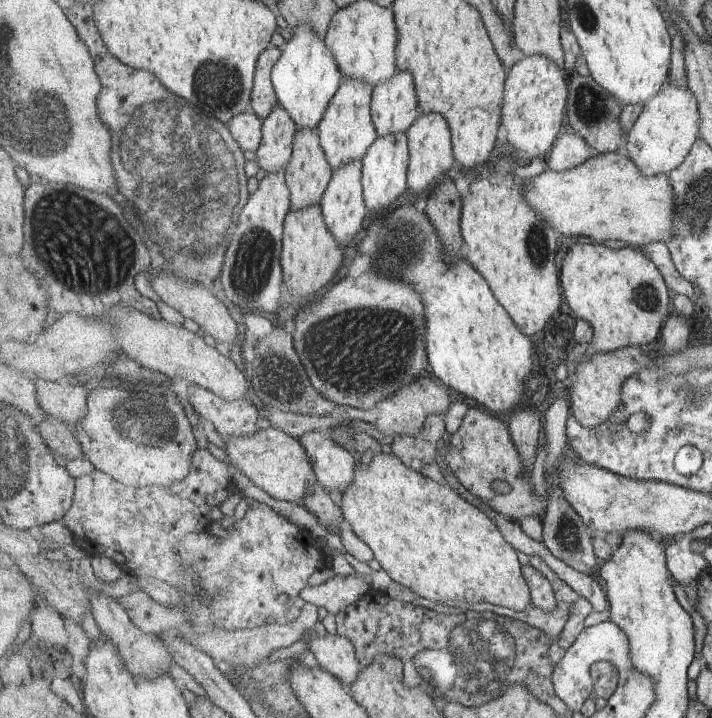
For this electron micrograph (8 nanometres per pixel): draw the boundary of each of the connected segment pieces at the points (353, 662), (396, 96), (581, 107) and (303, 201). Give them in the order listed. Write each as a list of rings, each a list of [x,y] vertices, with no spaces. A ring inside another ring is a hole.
[[[312,634],[309,649],[319,666],[332,672],[346,687],[352,685],[363,669],[357,646],[339,634],[326,634],[321,638]]]
[[[398,70],[394,77],[391,77],[384,83],[379,83],[374,88],[374,94],[372,95],[372,119],[379,137],[387,136],[391,133],[406,133],[420,114],[421,108],[418,103],[418,92],[411,71]]]
[[[575,73],[569,78],[568,87],[568,122],[569,125],[583,137],[591,147],[600,153],[617,152],[623,144],[628,144],[628,134],[622,128],[621,116],[623,106],[613,98],[612,94],[602,87],[594,76],[583,76]]]
[[[298,129],[294,138],[294,154],[286,168],[286,179],[291,191],[291,211],[321,203],[333,174],[332,164],[320,140],[319,129]]]

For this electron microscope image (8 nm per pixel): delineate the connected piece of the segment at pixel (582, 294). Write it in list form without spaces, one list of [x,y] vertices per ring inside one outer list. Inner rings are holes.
[[[578,241],[566,252],[562,263],[563,294],[577,319],[587,321],[595,336],[585,347],[586,359],[597,353],[606,353],[640,344],[651,344],[659,338],[661,328],[673,312],[673,293],[664,274],[641,248],[607,248],[603,243]]]

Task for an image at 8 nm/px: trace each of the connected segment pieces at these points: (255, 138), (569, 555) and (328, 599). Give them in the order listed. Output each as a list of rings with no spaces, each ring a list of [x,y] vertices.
[[[252,110],[239,113],[227,124],[234,136],[234,140],[239,143],[243,150],[257,153],[262,146],[263,140],[263,120]]]
[[[562,488],[549,489],[547,496],[549,501],[545,520],[543,520],[544,543],[559,560],[566,562],[569,566],[588,575],[598,575],[602,561],[598,558],[595,550],[594,533],[562,495]]]
[[[361,573],[335,574],[320,585],[307,585],[299,594],[299,602],[310,602],[337,616],[342,610],[362,599],[371,590],[371,583]]]

